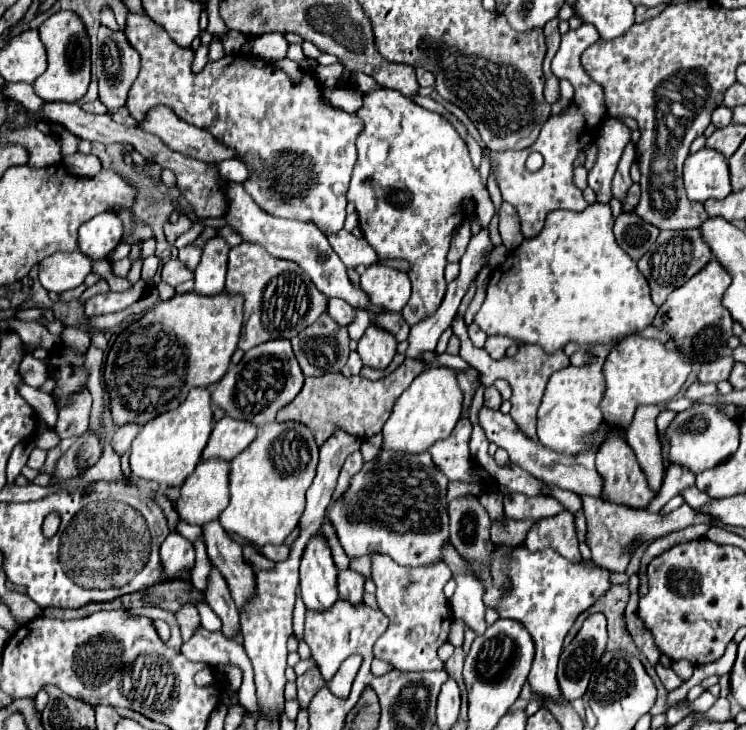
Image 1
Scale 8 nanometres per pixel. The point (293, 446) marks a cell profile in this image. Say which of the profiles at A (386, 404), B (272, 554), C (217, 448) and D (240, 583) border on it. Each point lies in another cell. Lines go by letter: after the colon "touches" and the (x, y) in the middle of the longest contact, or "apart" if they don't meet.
A: touches (301, 423)
B: touches (267, 544)
C: touches (247, 446)
D: touches (223, 527)

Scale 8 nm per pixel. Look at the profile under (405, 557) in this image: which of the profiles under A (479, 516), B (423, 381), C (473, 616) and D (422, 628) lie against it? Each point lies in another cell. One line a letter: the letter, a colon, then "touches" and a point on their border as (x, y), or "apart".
A: touches (449, 522)
B: touches (403, 452)
C: touches (442, 551)
D: touches (405, 565)

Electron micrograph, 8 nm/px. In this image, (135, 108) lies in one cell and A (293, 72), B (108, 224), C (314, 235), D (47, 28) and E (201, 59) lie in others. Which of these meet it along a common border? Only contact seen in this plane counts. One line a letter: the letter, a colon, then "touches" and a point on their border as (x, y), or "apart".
A: touches (289, 77)
B: apart
C: touches (276, 215)
D: apart
E: touches (192, 63)

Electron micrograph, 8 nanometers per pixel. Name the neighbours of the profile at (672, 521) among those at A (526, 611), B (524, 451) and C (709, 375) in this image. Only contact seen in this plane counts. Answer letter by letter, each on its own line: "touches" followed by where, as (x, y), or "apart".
A: touches (602, 566)
B: touches (590, 495)
C: apart

